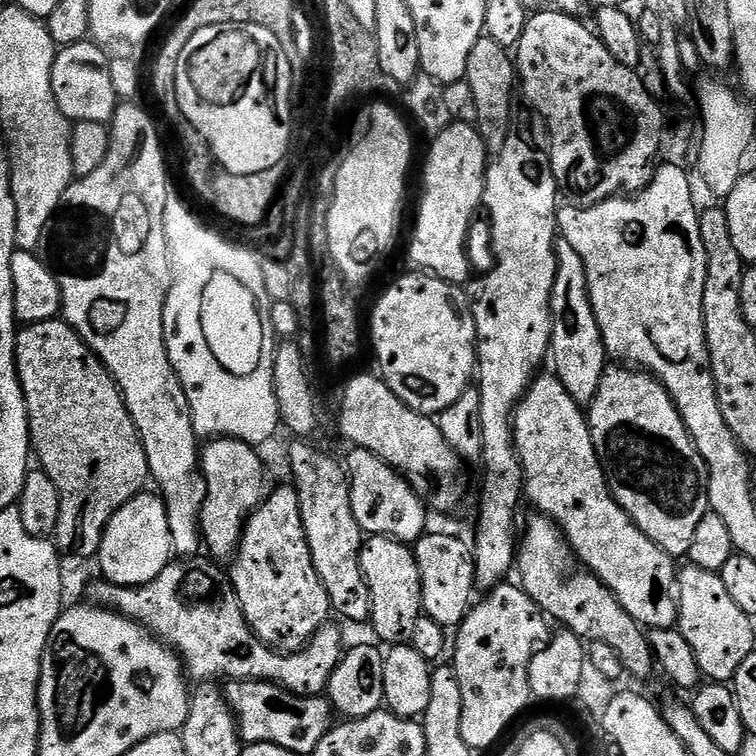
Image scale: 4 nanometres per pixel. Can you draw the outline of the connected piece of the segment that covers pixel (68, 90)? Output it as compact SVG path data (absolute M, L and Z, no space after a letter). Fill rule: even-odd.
M91 39L65 44L57 51L52 67L52 85L58 110L70 122L108 124L118 107L114 78L110 78L112 60L105 49Z

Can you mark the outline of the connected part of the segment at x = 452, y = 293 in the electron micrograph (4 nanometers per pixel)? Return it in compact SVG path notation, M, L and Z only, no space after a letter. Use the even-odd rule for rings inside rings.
M412 270L416 272L408 272L405 276L400 276L384 293L380 296L380 301L376 304L376 309L372 312L372 344L376 347L376 360L380 363L378 369L379 375L382 377L388 389L392 391L406 406L410 406L416 412L420 412L424 416L435 417L441 412L445 412L450 406L454 406L454 402L458 402L458 398L464 391L470 387L474 380L476 371L476 323L474 322L474 314L472 313L473 301L470 296L464 293L465 289L459 284L451 284L448 280L435 275L427 270Z

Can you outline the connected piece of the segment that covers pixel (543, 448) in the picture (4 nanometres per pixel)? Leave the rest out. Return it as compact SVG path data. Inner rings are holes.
M554 374L537 375L528 392L516 407L514 427L516 449L524 467L524 496L536 507L535 511L547 514L560 525L560 531L572 545L579 563L601 580L618 598L618 602L645 629L676 628L678 624L678 568L673 557L664 552L636 523L620 509L620 503L612 496L604 467L594 450L592 431L588 428L585 409L562 386Z

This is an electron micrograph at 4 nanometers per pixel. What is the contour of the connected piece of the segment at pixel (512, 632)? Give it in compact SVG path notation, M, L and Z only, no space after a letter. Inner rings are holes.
M519 583L497 584L485 596L488 597L481 604L480 601L473 603L468 616L454 632L456 636L454 671L458 678L458 686L462 690L462 739L466 741L466 746L470 746L473 750L488 748L504 731L507 733L513 727L512 719L527 706L528 700L533 699L530 686L532 656L538 651L538 645L544 646L550 639L549 617L545 616L534 602L534 598L530 598L530 594L526 594Z

